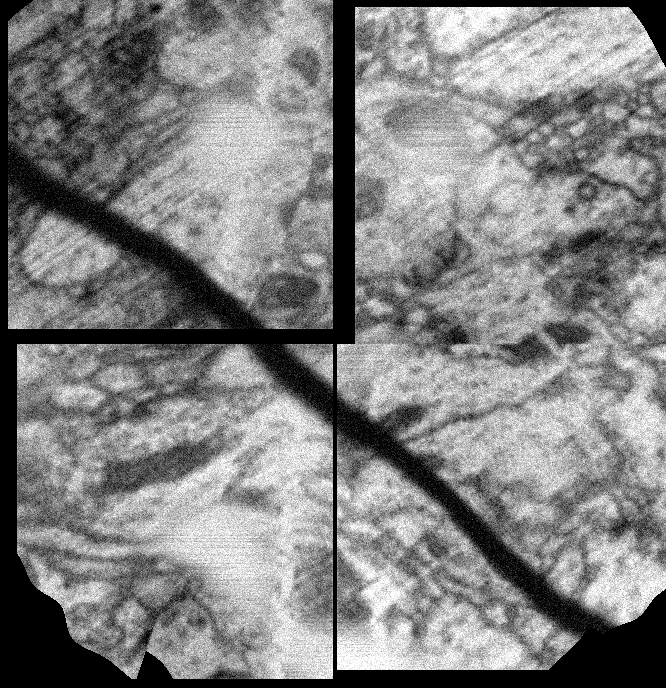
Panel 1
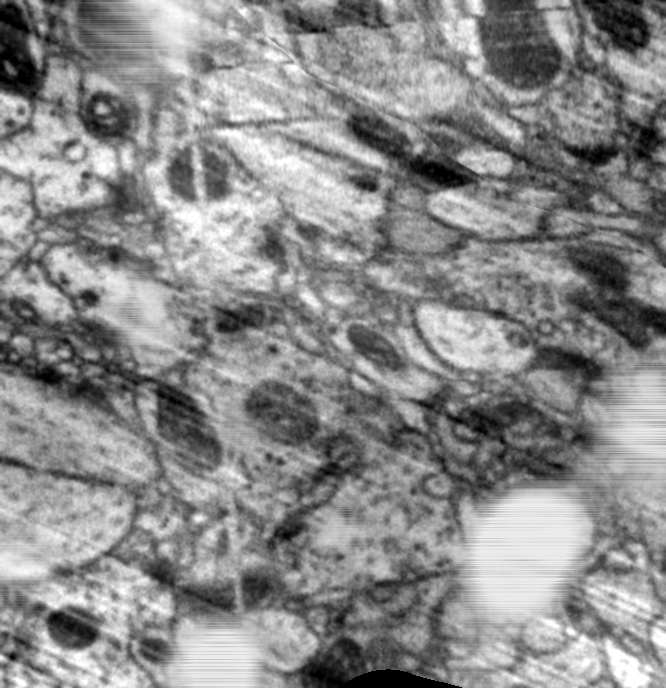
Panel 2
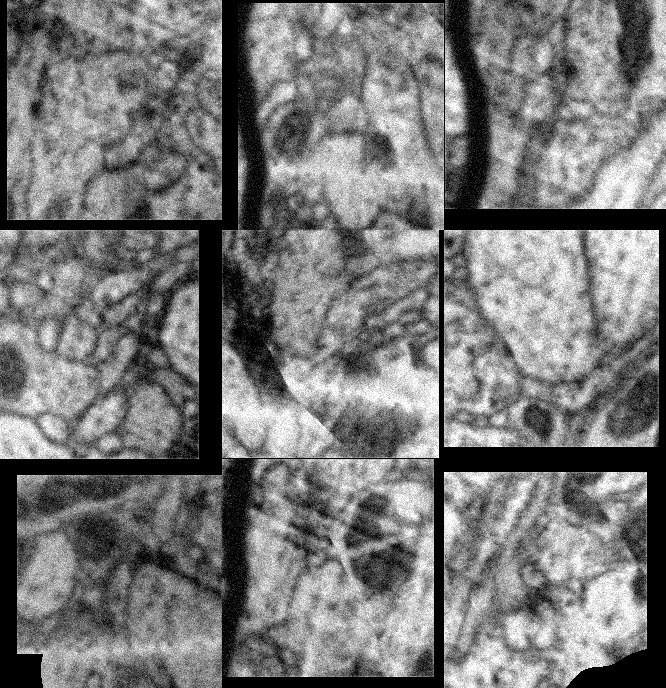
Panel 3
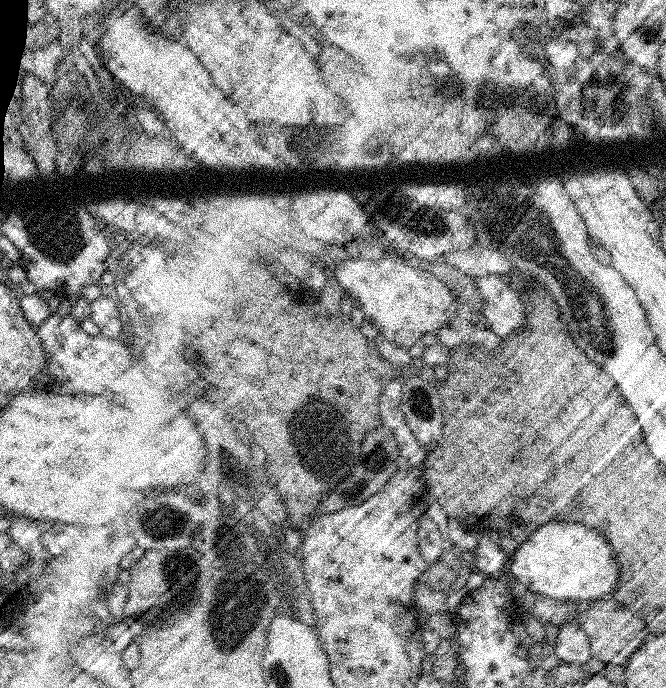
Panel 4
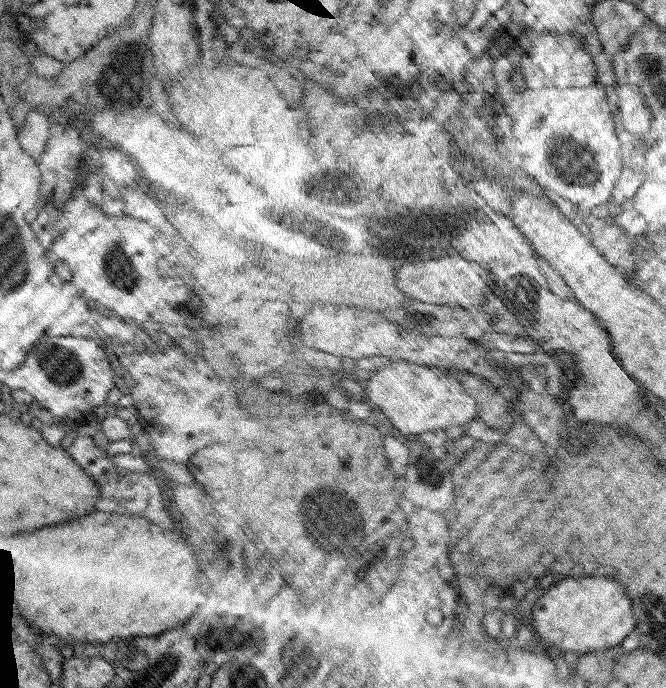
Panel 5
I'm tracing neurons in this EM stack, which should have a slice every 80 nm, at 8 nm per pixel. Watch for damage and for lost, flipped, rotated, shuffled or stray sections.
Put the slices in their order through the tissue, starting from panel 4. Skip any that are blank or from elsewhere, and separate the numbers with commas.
4, 5, 3, 1, 2

